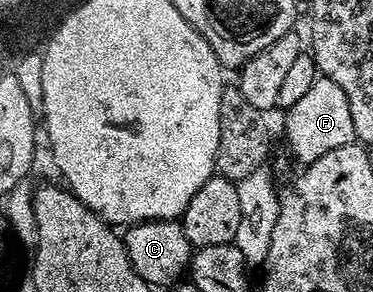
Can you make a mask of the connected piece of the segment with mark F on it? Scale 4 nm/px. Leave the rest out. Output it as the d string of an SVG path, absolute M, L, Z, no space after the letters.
M318 76L311 89L284 111L285 142L289 150L301 161L308 164L327 156L335 148L352 146L355 142L355 124L351 124L351 107L347 104L347 95L335 80Z

